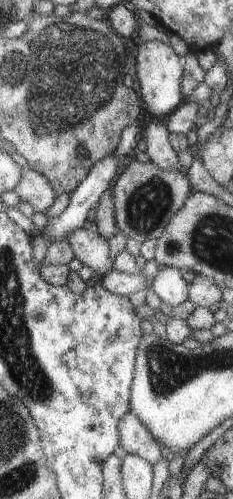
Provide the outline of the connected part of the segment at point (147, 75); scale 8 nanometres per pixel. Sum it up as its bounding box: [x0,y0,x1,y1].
[136,39,185,120]

